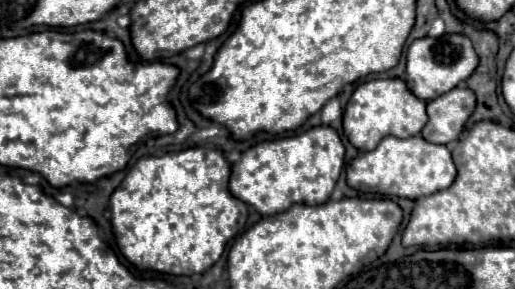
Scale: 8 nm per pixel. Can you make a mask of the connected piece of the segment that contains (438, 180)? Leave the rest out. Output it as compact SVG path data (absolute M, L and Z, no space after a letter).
M413 135L407 139L385 137L373 151L359 153L345 167L347 185L361 193L379 193L383 197L405 197L419 199L431 193L437 193L449 183L453 183L457 169L451 159L451 151L445 145L425 143L421 135Z

